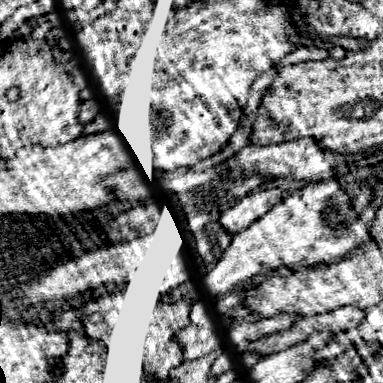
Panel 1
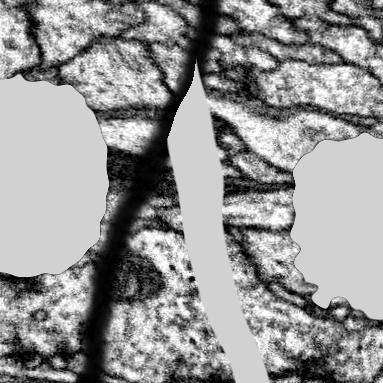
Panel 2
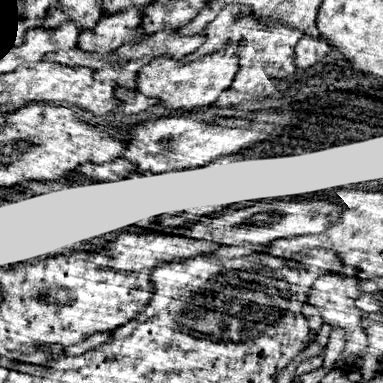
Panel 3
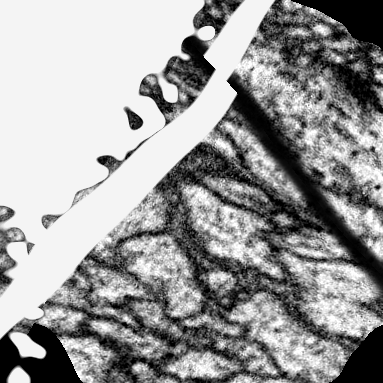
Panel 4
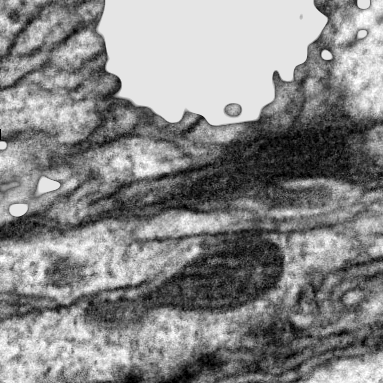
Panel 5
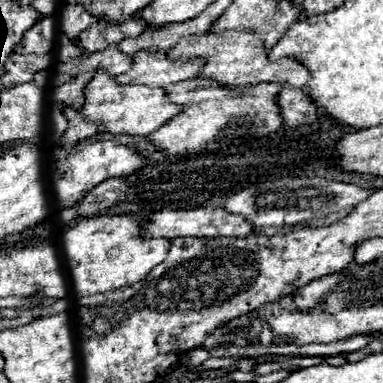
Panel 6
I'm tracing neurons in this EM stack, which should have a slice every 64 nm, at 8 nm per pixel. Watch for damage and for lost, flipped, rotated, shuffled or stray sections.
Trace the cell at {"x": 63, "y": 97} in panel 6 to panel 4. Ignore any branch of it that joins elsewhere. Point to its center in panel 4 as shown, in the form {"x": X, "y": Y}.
{"x": 209, "y": 318}

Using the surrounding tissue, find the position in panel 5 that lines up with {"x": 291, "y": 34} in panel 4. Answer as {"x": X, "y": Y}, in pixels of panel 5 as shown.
{"x": 222, "y": 378}

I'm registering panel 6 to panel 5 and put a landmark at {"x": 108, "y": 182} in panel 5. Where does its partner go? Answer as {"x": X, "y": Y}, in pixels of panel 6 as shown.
{"x": 82, "y": 183}

